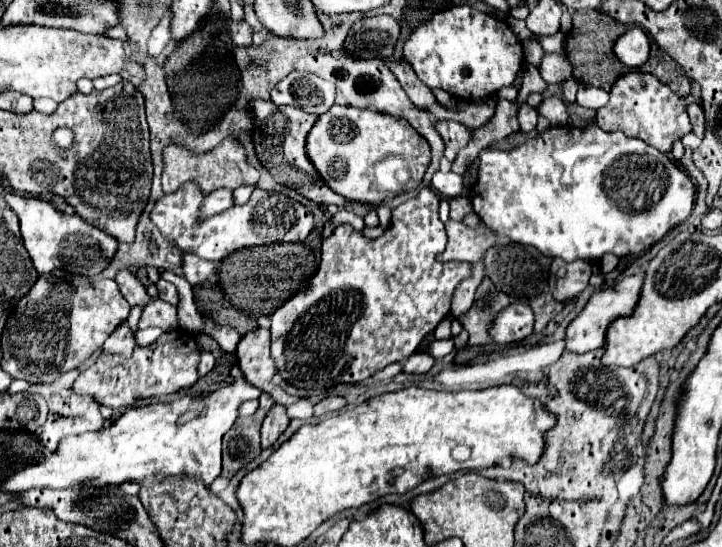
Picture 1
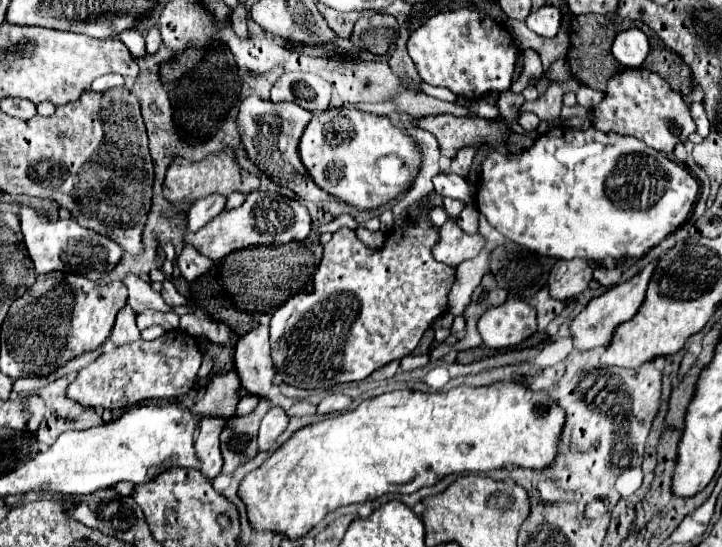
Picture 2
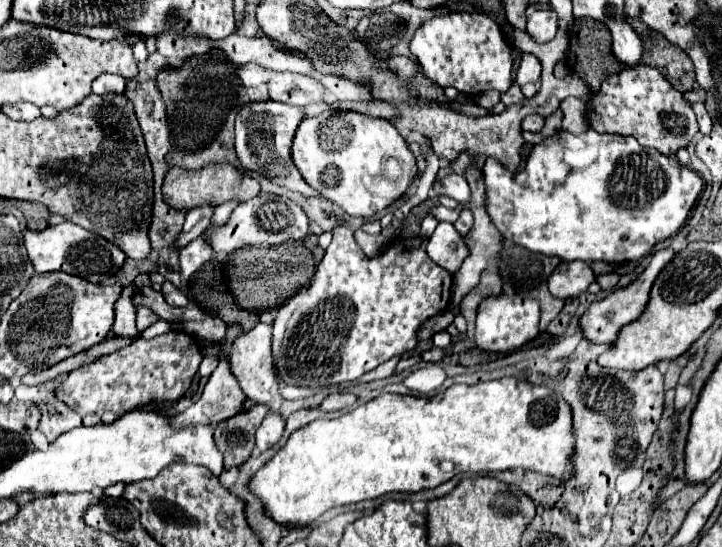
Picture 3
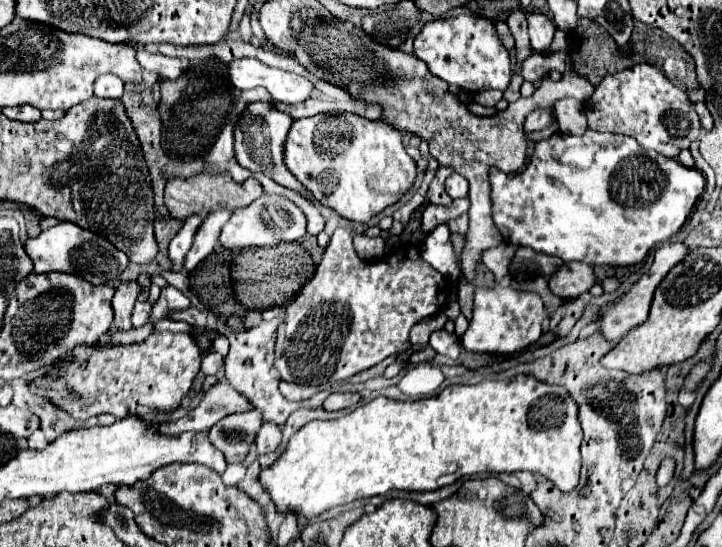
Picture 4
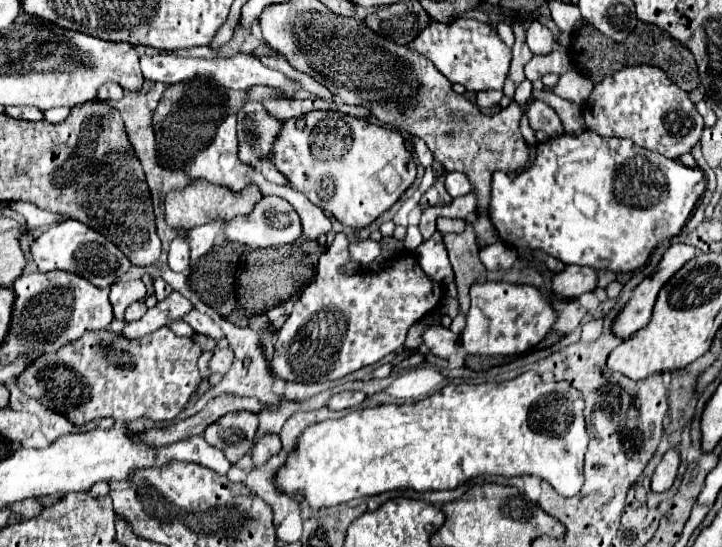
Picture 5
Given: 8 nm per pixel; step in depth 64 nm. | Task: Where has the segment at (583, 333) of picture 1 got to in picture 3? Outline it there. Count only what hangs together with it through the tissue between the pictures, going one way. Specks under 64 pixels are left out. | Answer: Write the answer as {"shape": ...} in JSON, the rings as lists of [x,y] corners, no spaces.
{"shape":[[[662,248],[662,250],[658,250],[658,252],[652,256],[650,266],[648,266],[630,286],[612,292],[610,296],[606,296],[606,298],[600,300],[600,302],[594,302],[594,304],[588,308],[588,312],[582,316],[582,320],[580,320],[580,322],[582,322],[582,332],[584,332],[584,336],[586,336],[590,342],[594,342],[594,344],[612,344],[612,342],[618,338],[620,330],[622,330],[626,324],[638,320],[638,318],[644,314],[646,304],[648,304],[648,298],[650,298],[650,288],[652,288],[654,280],[658,278],[658,274],[664,270],[664,266],[666,266],[676,254],[678,254],[678,252],[676,252],[674,248]]]}

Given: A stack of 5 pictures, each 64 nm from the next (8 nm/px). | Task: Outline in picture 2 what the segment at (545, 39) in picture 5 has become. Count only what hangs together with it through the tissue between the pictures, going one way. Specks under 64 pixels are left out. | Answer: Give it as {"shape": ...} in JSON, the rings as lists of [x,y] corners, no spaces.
{"shape":[[[542,6],[540,10],[532,12],[528,18],[526,18],[526,26],[538,34],[538,36],[544,36],[544,38],[554,38],[558,28],[560,28],[560,22],[562,22],[562,14],[556,6]]]}

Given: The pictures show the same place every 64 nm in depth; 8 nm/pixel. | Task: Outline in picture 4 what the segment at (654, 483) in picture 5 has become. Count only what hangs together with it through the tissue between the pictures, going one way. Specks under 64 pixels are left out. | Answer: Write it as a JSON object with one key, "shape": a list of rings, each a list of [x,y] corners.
{"shape":[[[664,458],[660,468],[658,468],[658,472],[656,472],[656,484],[658,486],[666,486],[674,476],[674,468],[676,468],[674,458]]]}

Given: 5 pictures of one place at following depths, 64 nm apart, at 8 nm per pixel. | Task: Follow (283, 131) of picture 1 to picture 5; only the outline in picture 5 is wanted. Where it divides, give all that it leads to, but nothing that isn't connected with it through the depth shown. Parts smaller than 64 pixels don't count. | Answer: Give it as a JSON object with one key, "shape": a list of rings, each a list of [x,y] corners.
{"shape":[[[248,102],[238,110],[240,160],[262,172],[268,182],[286,186],[286,178],[274,166],[268,164],[270,160],[262,160],[262,156],[270,152],[270,144],[274,142],[274,136],[278,134],[280,126],[282,120],[268,116],[260,102]]]}

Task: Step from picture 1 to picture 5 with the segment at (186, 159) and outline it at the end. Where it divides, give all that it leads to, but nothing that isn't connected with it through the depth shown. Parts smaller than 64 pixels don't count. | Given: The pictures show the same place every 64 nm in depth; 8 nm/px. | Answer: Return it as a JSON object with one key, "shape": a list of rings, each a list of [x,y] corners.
{"shape":[[[196,180],[196,182],[190,182],[182,192],[168,194],[166,204],[164,204],[164,220],[174,230],[188,230],[194,226],[208,224],[212,220],[220,220],[220,222],[228,224],[236,216],[248,216],[254,210],[256,202],[260,202],[260,200],[262,200],[262,194],[256,186],[248,186],[246,190],[234,194],[228,188],[208,184],[206,180]]]}

